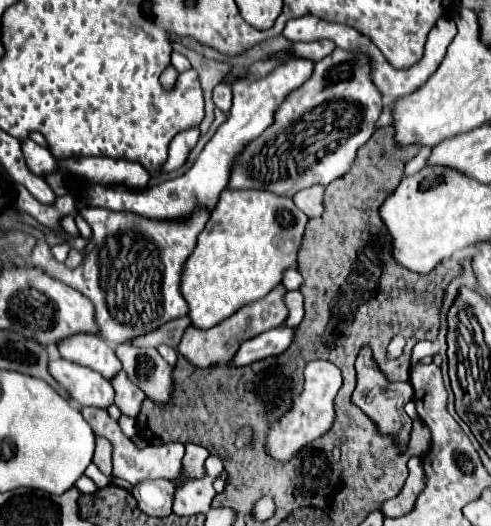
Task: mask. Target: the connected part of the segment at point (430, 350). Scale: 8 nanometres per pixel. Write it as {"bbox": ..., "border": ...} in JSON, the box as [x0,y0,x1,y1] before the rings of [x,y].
{"bbox":[412,341,436,363],"border":[[[420,341],[420,343],[414,347],[414,351],[412,351],[412,363],[420,361],[420,359],[422,359],[422,357],[426,357],[426,355],[434,355],[436,353],[436,349],[434,348],[434,343],[432,343],[432,341]]]}

